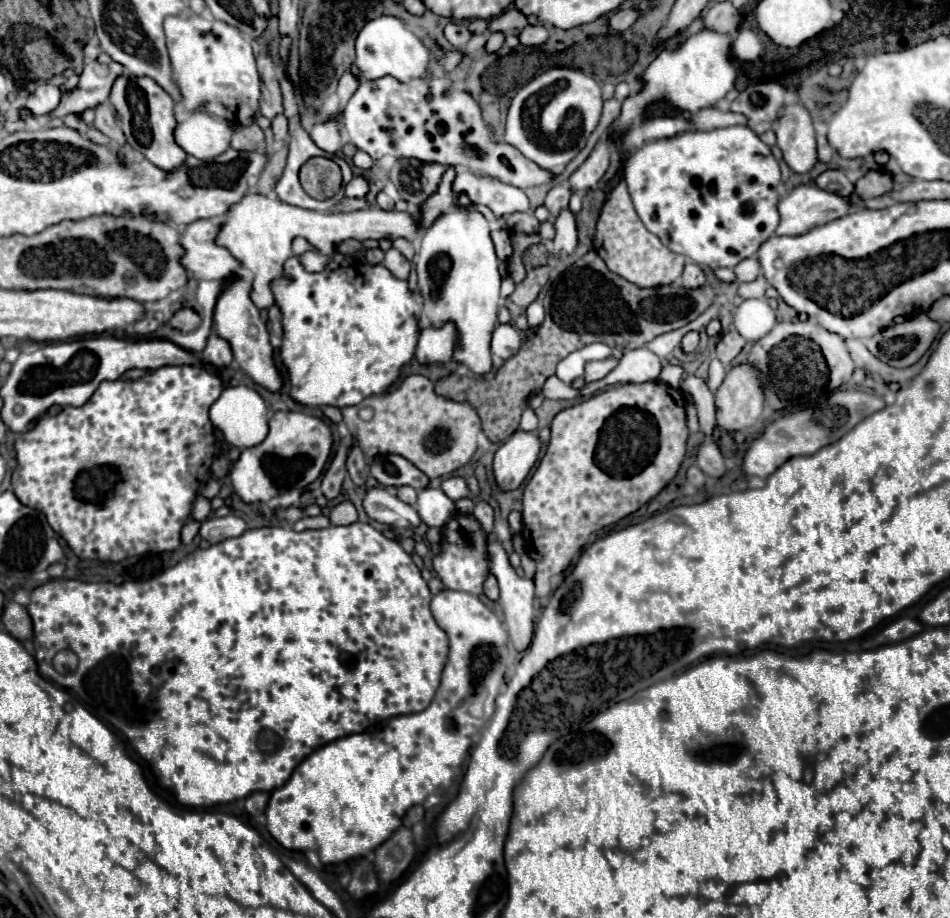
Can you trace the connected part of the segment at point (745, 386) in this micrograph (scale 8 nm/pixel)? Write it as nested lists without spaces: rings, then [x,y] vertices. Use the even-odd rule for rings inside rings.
[[[742,362],[736,364],[728,370],[722,386],[716,392],[716,420],[718,426],[726,432],[734,432],[734,430],[744,430],[756,424],[756,420],[762,414],[764,408],[764,392],[762,392],[762,382],[760,382],[760,372],[756,366],[752,366],[750,362]]]

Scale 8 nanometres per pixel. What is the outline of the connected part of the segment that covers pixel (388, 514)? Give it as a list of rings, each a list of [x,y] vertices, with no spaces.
[[[372,488],[364,496],[366,514],[390,528],[412,528],[420,524],[418,512],[384,488]]]

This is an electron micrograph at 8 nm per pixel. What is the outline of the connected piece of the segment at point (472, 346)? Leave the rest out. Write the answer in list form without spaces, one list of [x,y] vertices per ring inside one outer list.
[[[448,210],[428,226],[414,258],[418,290],[422,294],[422,314],[432,326],[440,326],[446,320],[456,324],[460,332],[460,348],[456,348],[454,360],[474,374],[486,374],[492,368],[488,336],[496,326],[500,308],[498,256],[490,232],[490,224],[482,212]]]

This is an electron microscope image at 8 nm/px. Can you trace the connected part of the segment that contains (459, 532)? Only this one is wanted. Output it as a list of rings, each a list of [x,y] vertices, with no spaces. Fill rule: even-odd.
[[[456,512],[442,528],[440,554],[432,558],[432,568],[442,580],[444,588],[464,590],[480,596],[484,580],[488,578],[488,550],[486,550],[486,532],[472,514]]]

